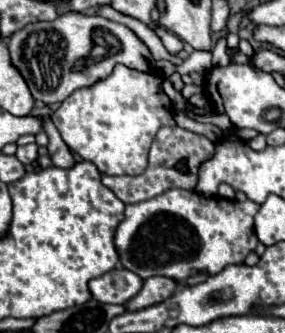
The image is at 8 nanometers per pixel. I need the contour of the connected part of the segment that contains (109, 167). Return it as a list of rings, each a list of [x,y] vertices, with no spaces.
[[[116,64],[108,78],[72,92],[50,118],[68,148],[78,152],[80,158],[94,162],[100,172],[110,176],[136,176],[148,166],[148,152],[156,132],[176,124],[162,82],[164,76],[158,70],[140,72]]]

